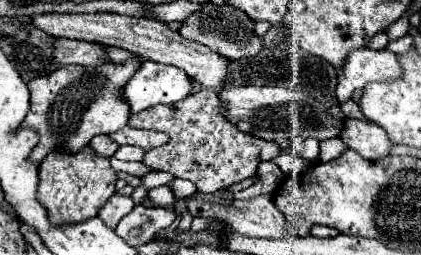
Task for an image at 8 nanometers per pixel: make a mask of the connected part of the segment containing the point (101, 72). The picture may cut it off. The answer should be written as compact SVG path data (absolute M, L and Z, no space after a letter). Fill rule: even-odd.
M129 59L121 65L107 63L107 67L61 67L51 75L37 77L29 83L31 109L23 121L23 127L35 127L41 135L35 151L31 153L33 163L41 163L47 153L55 149L69 149L77 153L95 135L109 135L127 125L129 113L127 103L119 97L125 79L129 79L139 69L137 59Z

